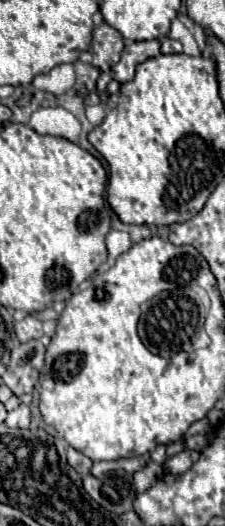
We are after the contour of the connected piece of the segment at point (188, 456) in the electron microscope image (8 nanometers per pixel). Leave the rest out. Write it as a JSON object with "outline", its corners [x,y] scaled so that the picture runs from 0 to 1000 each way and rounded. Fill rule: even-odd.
{"outline":[[[813,856],[778,867],[760,867],[733,882],[733,890],[760,897],[760,901],[804,901],[822,897],[831,890],[849,890],[849,882],[884,871],[884,859],[876,856]]]}

